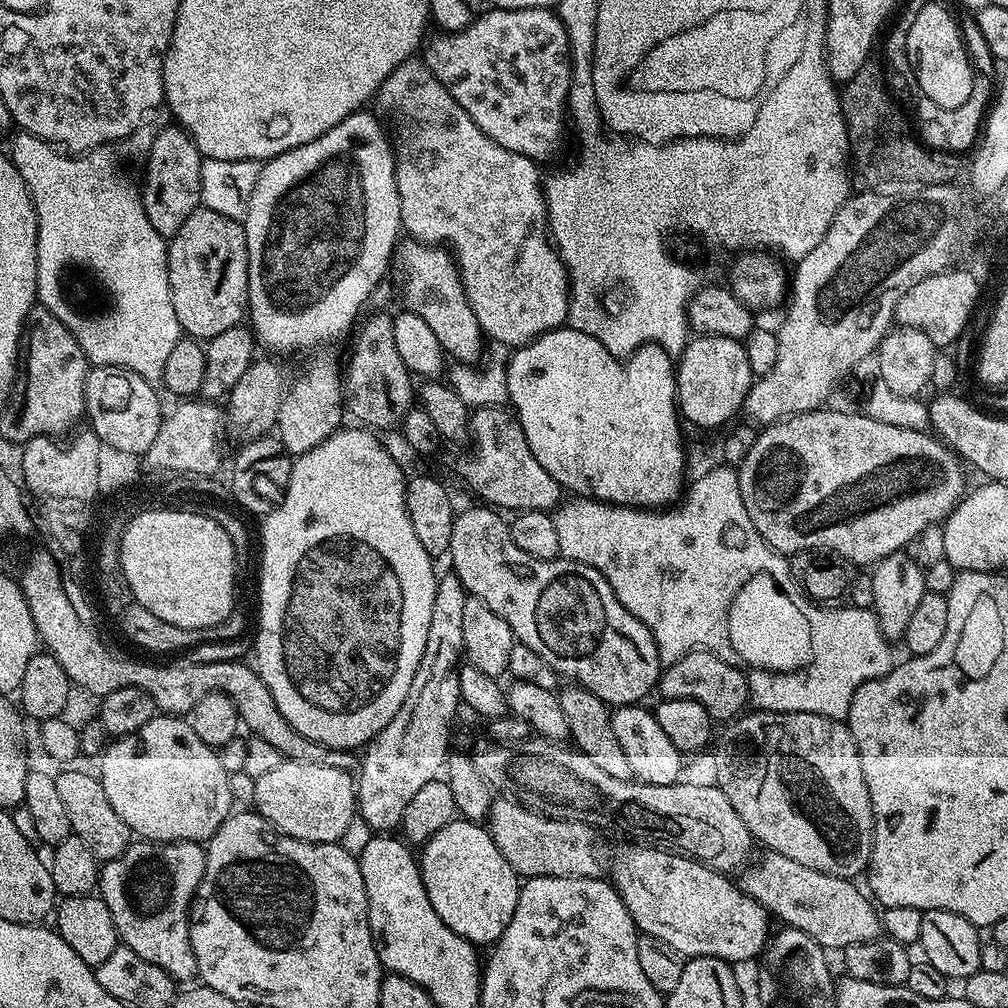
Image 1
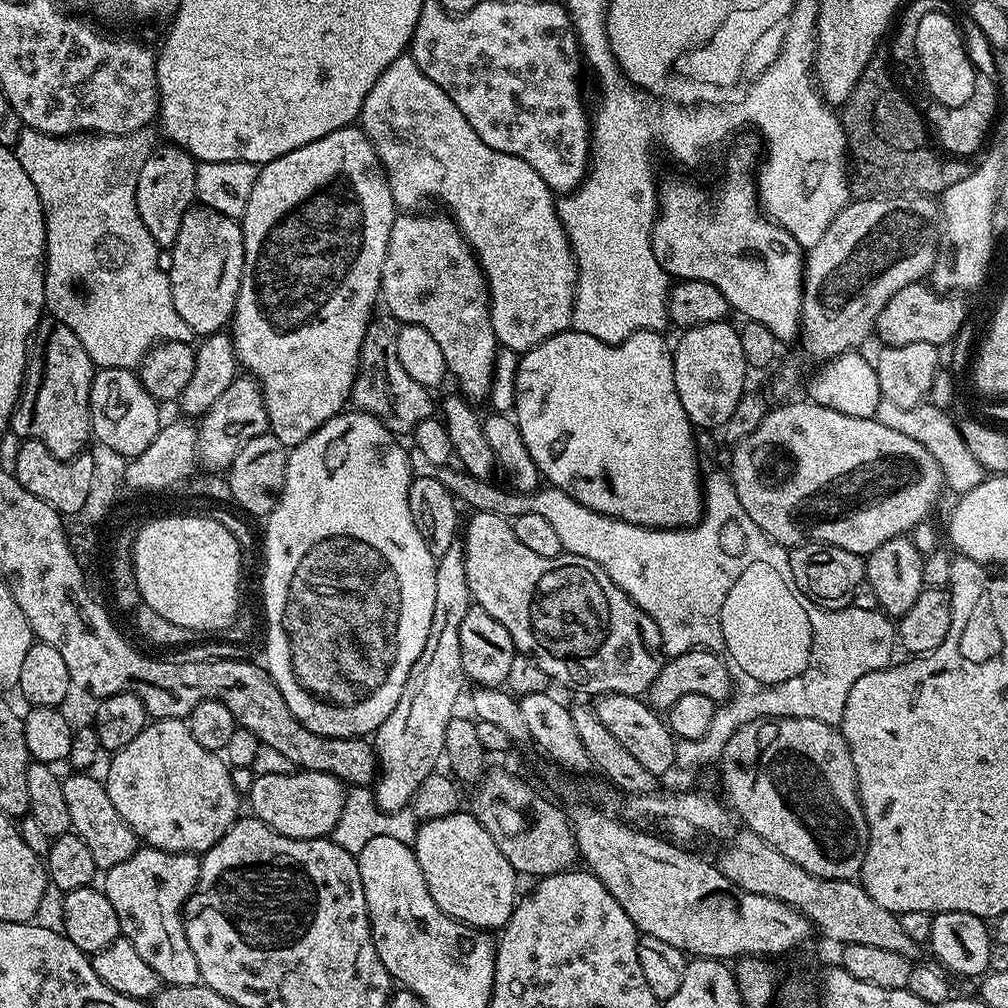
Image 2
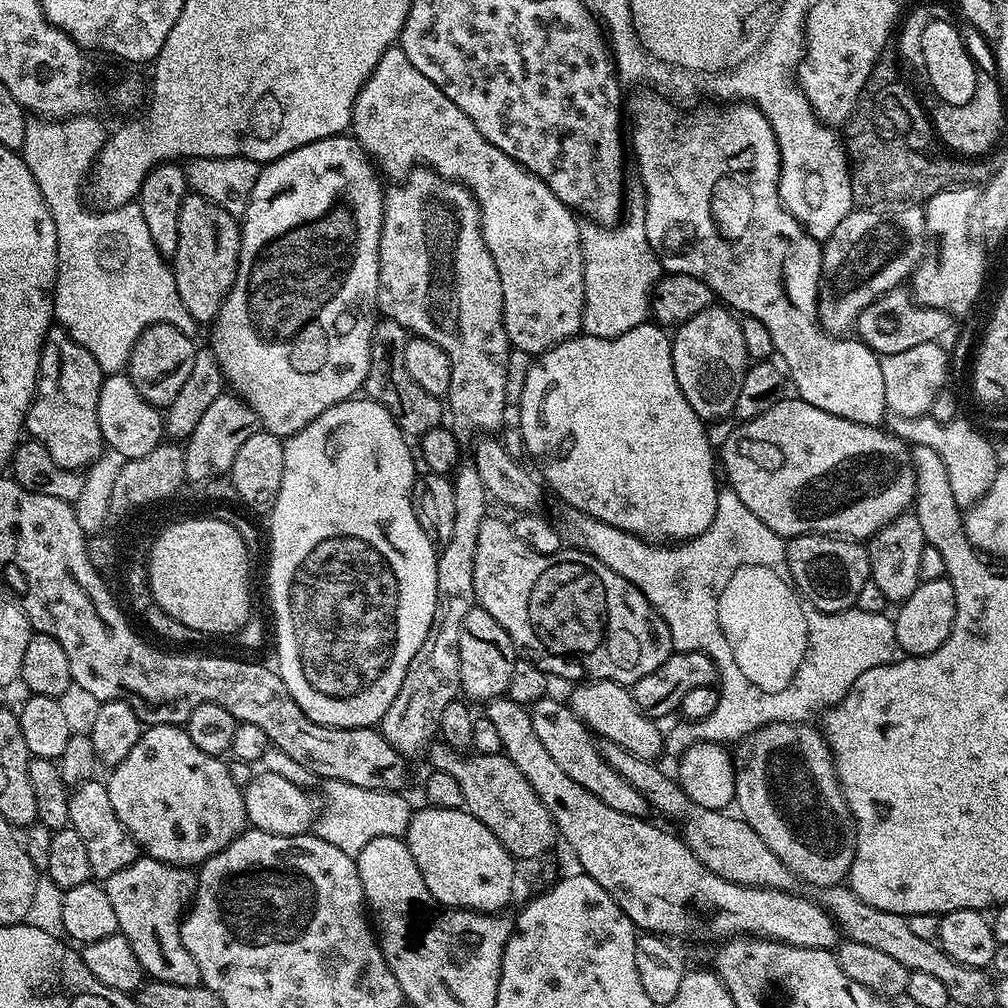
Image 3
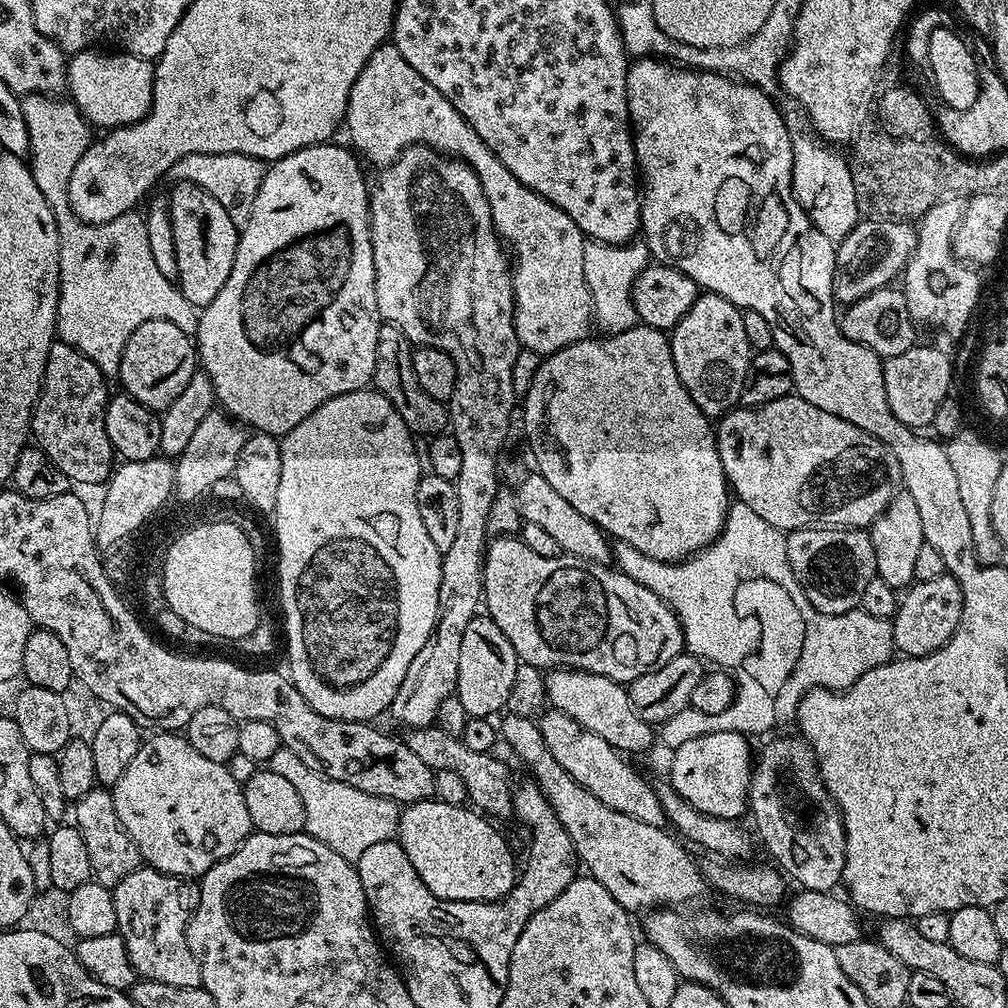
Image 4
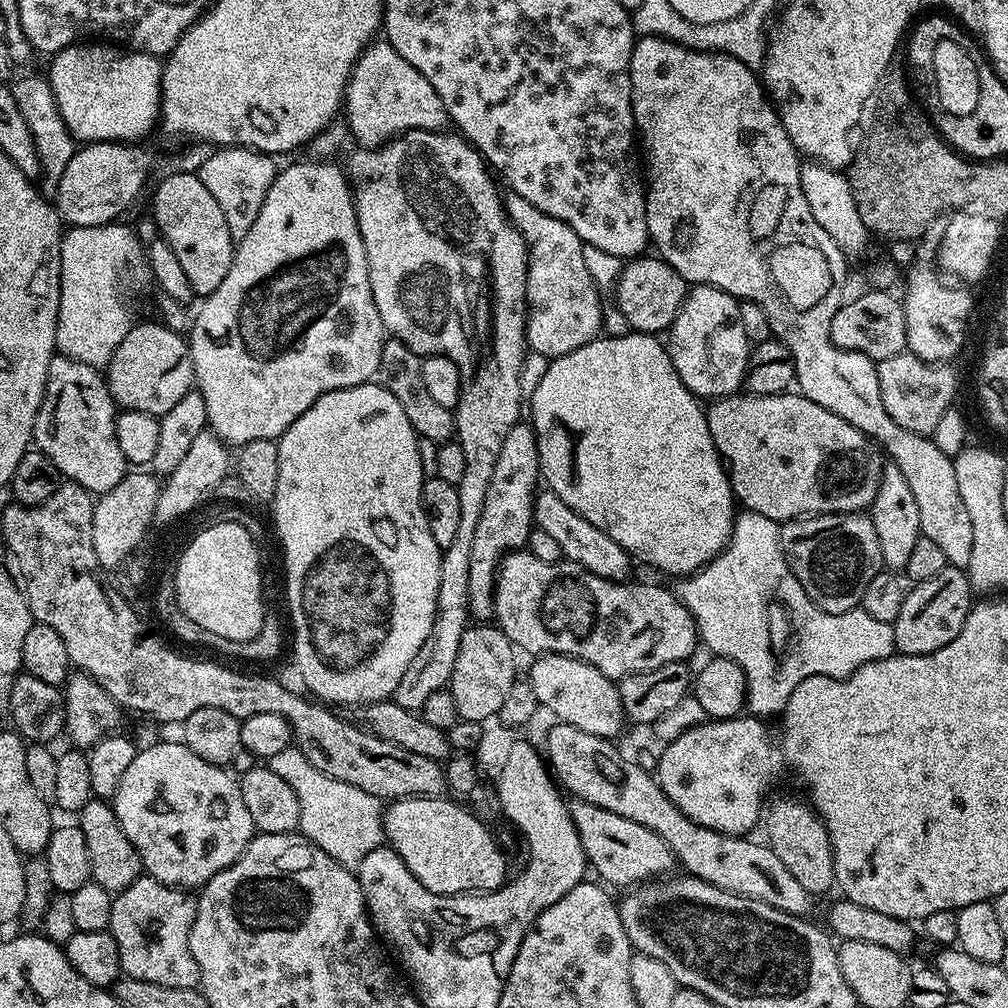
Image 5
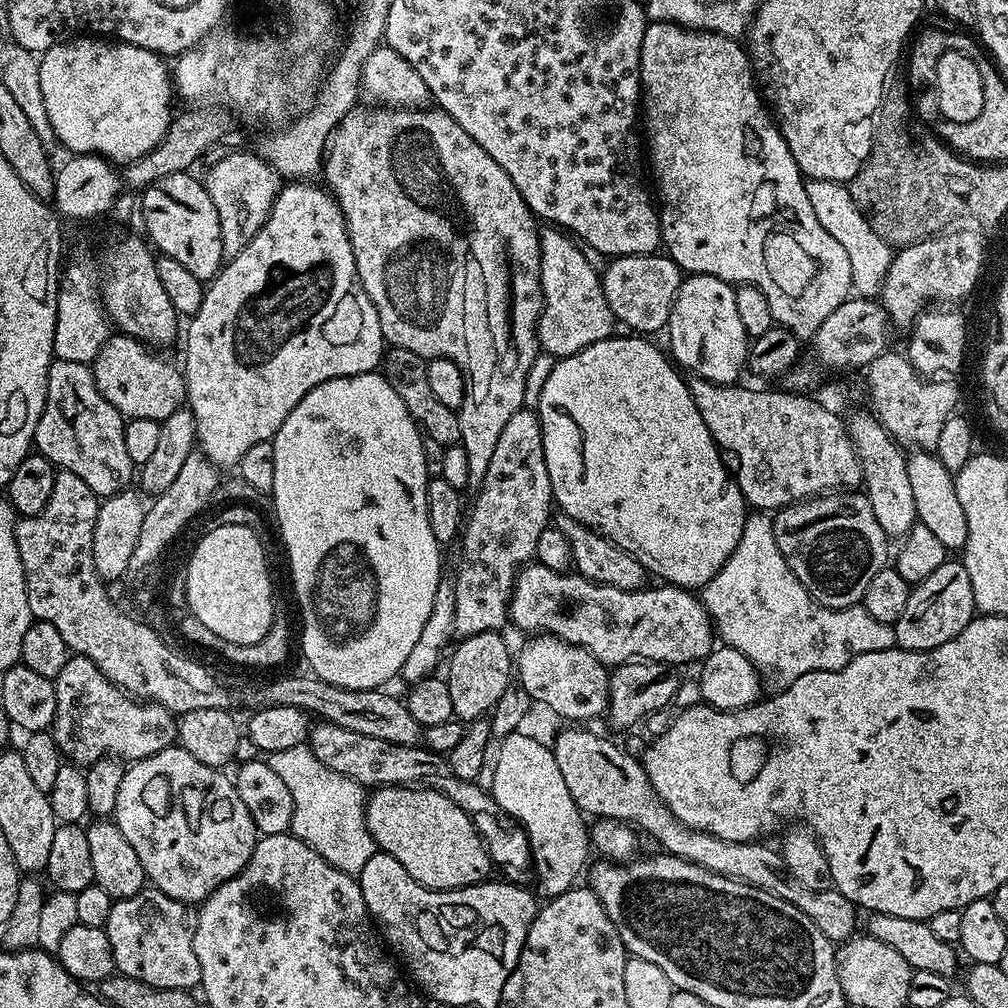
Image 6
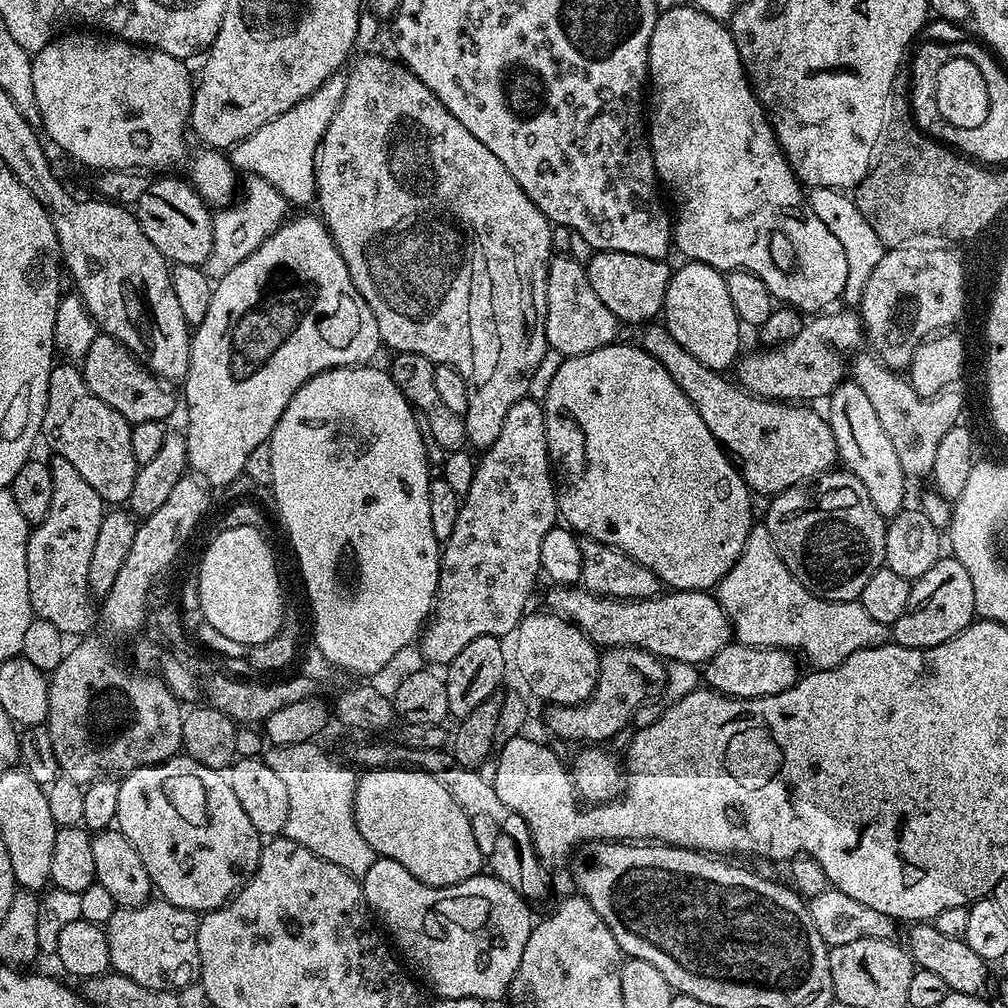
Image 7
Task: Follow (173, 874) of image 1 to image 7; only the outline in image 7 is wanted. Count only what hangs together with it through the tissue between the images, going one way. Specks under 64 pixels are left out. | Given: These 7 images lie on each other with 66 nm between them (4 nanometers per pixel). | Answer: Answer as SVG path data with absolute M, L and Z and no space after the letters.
M163 898L149 899L137 908L117 907L106 926L110 946L110 968L126 978L134 978L138 986L154 990L181 990L197 979L198 958L197 913L174 906Z

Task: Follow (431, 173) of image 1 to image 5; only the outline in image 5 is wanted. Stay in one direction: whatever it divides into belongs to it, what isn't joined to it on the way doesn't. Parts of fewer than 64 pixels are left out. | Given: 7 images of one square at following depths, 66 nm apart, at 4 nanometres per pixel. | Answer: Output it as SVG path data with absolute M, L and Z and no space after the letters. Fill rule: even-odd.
M384 38L373 41L360 53L348 80L342 108L345 113L348 111L347 131L360 148L379 148L402 132L415 128L434 132L449 123L448 111L434 86ZM509 195L506 200L508 219L522 234L522 238L530 246L528 250L528 330L526 344L531 351L549 358L562 354L570 354L591 340L601 335L604 326L606 305L600 301L601 289L596 287L594 278L590 278L590 270L586 270L586 257L582 255L584 241L570 230L566 222L558 218L550 218L550 214L542 214L538 206L530 206L526 198Z

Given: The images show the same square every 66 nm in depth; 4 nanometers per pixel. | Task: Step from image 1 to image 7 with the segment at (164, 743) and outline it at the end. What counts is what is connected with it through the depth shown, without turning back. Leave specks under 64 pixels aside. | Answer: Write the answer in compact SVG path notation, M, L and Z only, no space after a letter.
M187 754L174 755L169 760L163 760L160 764L145 764L144 767L135 768L133 772L127 773L120 780L115 827L119 828L121 834L130 842L130 846L134 846L134 850L138 850L138 858L142 858L142 866L146 866L146 874L150 874L153 889L174 906L185 908L197 914L213 912L215 908L220 908L226 901L232 899L254 874L260 861L261 834L258 830L254 830L254 825L251 824L249 816L246 815L246 810L242 810L242 805L238 802L227 775L200 765Z

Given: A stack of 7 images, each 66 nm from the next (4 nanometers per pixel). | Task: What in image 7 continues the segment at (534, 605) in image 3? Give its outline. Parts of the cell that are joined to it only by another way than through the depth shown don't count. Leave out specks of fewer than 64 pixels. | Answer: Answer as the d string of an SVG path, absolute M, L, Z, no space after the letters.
M552 586L549 587L549 589L548 604L546 604L547 611L554 612L564 620L571 622L571 624L578 625L578 627L592 639L593 644L604 650L610 648L645 648L646 651L653 652L655 656L659 656L668 662L703 666L708 663L710 658L714 658L714 654L718 654L718 650L722 650L726 647L734 636L732 622L729 620L729 616L724 612L723 606L721 606L717 597L708 590L703 592L678 592L672 590L667 593L669 596L667 596L667 594L661 594L658 596L651 596L648 600L612 600L608 596L596 596L593 592L587 592L582 586Z

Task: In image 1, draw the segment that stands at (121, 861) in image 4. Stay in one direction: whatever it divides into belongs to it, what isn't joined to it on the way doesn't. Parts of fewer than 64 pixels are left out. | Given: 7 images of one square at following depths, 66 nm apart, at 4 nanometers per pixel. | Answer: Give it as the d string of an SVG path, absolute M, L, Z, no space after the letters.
M68 770L66 772L55 773L55 786L58 794L62 797L62 803L66 806L66 814L70 814L70 826L90 850L94 850L96 859L101 862L107 862L118 858L128 845L133 843L134 833L122 818L118 818L114 806L110 806L110 798L106 796L106 790L103 790L100 780L92 773L82 770Z

